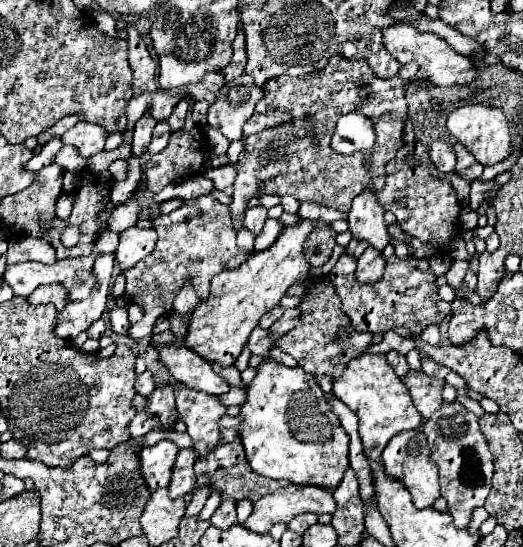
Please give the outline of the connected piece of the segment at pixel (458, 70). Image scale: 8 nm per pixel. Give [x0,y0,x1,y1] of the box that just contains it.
[383,24,477,86]

